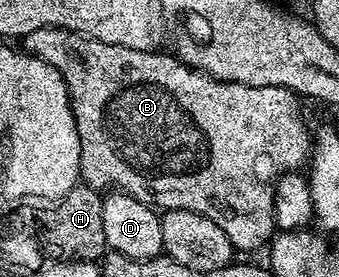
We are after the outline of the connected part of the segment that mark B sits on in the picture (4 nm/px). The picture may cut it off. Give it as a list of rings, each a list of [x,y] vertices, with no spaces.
[[[39,27],[39,31],[31,31],[23,39],[25,52],[32,53],[34,57],[41,57],[51,67],[55,67],[63,75],[65,85],[69,88],[69,104],[73,106],[73,113],[78,117],[77,130],[81,144],[81,175],[84,184],[98,191],[105,191],[114,181],[114,186],[120,187],[124,192],[137,197],[141,201],[150,200],[149,193],[155,196],[165,196],[169,209],[188,209],[195,213],[206,215],[216,214],[218,209],[221,214],[216,214],[215,220],[219,228],[227,235],[234,250],[257,249],[261,244],[274,236],[275,222],[273,219],[273,196],[277,190],[277,178],[285,173],[300,170],[311,157],[311,129],[305,126],[305,117],[301,114],[301,105],[298,94],[283,87],[251,87],[234,81],[218,81],[216,77],[194,69],[192,65],[185,64],[176,56],[168,57],[162,51],[147,49],[132,49],[126,45],[112,45],[103,43],[99,39],[83,33],[76,33],[70,29],[59,27]]]

